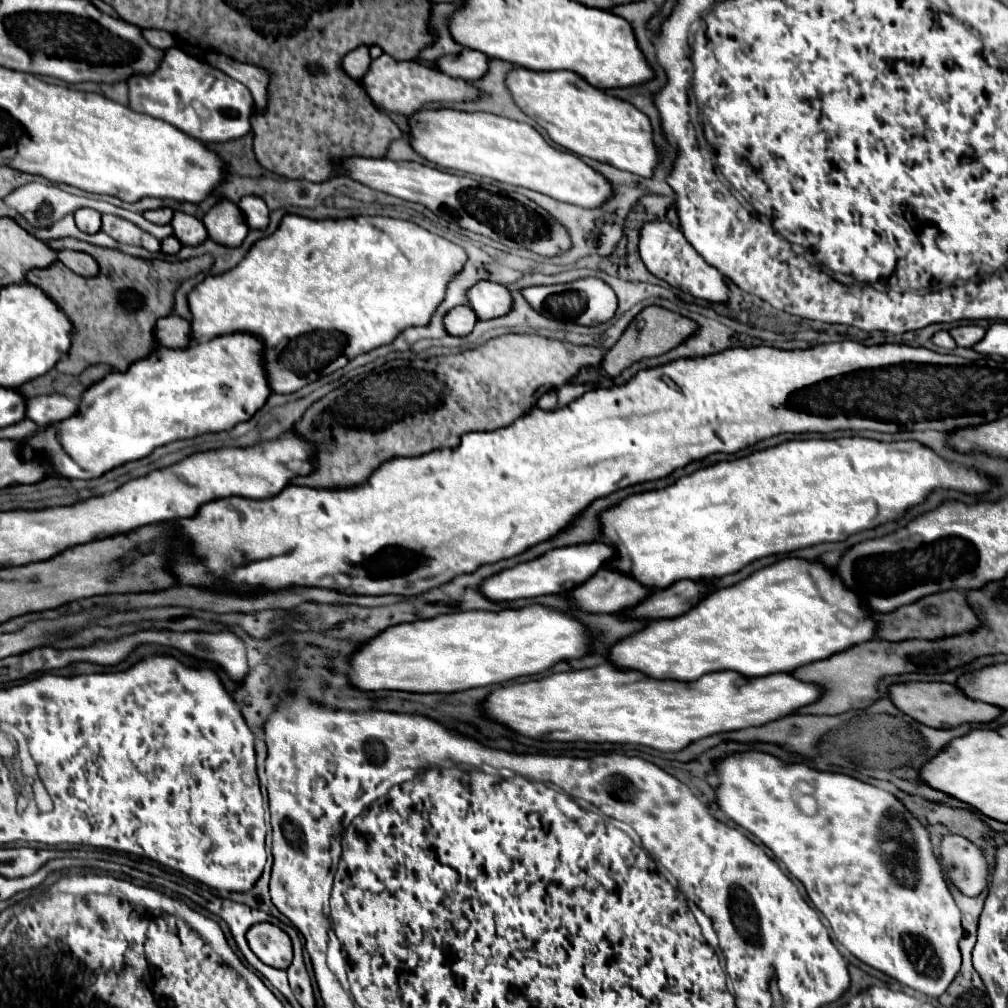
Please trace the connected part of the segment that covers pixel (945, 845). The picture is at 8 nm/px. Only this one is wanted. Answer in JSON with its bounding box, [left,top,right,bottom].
[940,835,988,897]

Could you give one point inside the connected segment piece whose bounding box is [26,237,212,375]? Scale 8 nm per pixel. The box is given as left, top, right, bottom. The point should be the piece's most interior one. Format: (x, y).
(113, 314)

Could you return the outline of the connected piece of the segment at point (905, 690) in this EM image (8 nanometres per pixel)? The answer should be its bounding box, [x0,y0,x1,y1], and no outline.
[890,683,1002,727]

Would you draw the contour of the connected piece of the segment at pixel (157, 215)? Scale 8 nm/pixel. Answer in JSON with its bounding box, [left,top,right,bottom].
[142,209,174,225]

